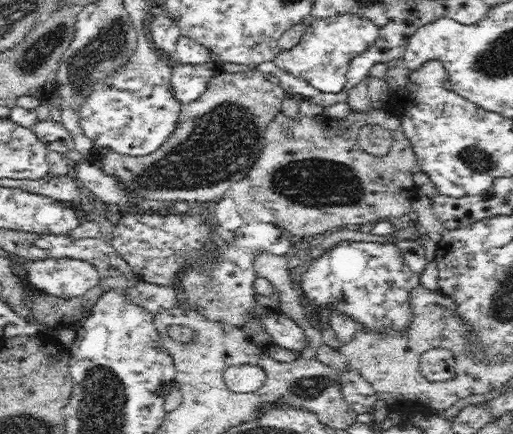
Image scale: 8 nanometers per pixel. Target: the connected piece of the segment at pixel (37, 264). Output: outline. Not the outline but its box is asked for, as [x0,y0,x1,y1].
[25,258,99,299]

